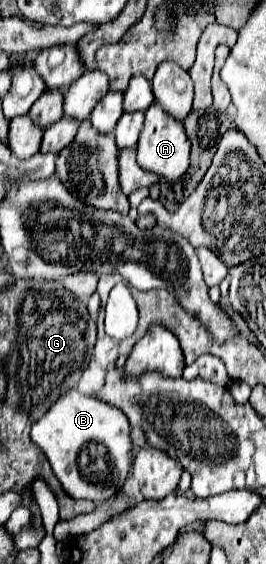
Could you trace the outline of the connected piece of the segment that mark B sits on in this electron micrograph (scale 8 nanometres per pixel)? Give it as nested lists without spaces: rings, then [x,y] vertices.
[[[77,389],[67,391],[67,395],[63,395],[63,399],[59,399],[59,403],[55,403],[55,407],[51,407],[51,411],[47,411],[47,415],[43,415],[43,419],[39,419],[39,423],[35,423],[35,427],[31,429],[31,441],[45,453],[55,477],[59,479],[65,493],[71,495],[71,499],[89,499],[95,503],[107,499],[105,485],[101,485],[101,483],[95,485],[95,483],[87,481],[85,477],[81,477],[79,467],[77,467],[79,451],[85,445],[89,445],[91,441],[103,443],[107,447],[109,455],[115,455],[113,487],[121,487],[131,469],[133,441],[131,441],[131,427],[129,427],[127,417],[123,415],[123,411],[99,401],[93,395],[81,395]]]

